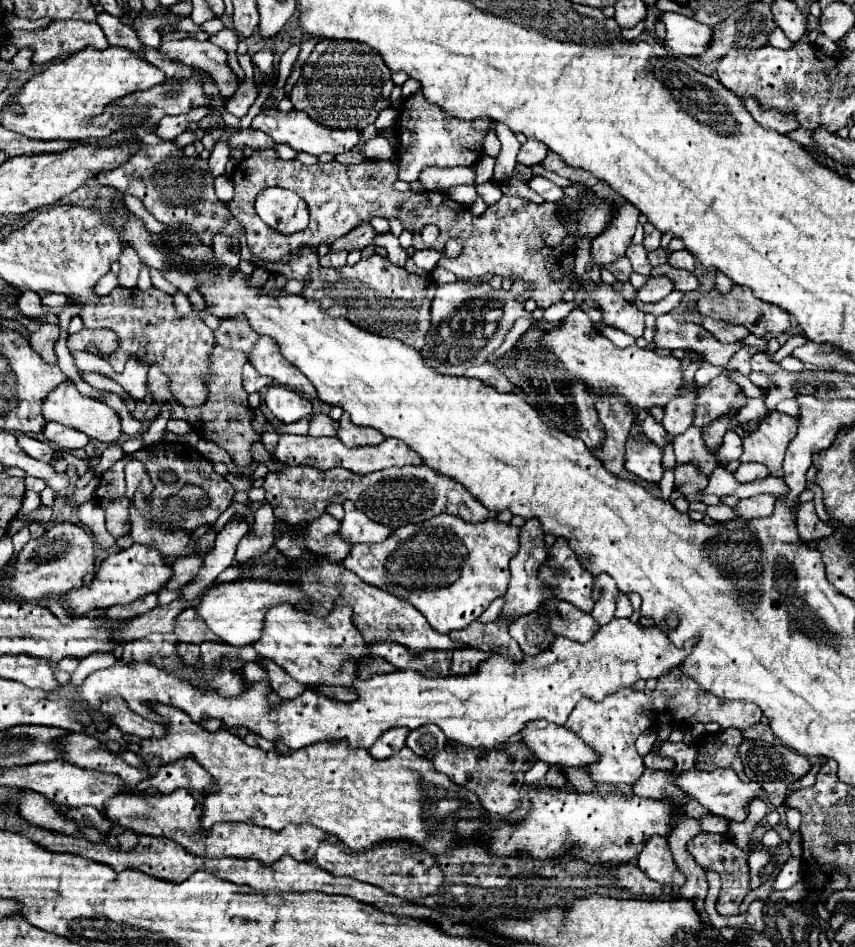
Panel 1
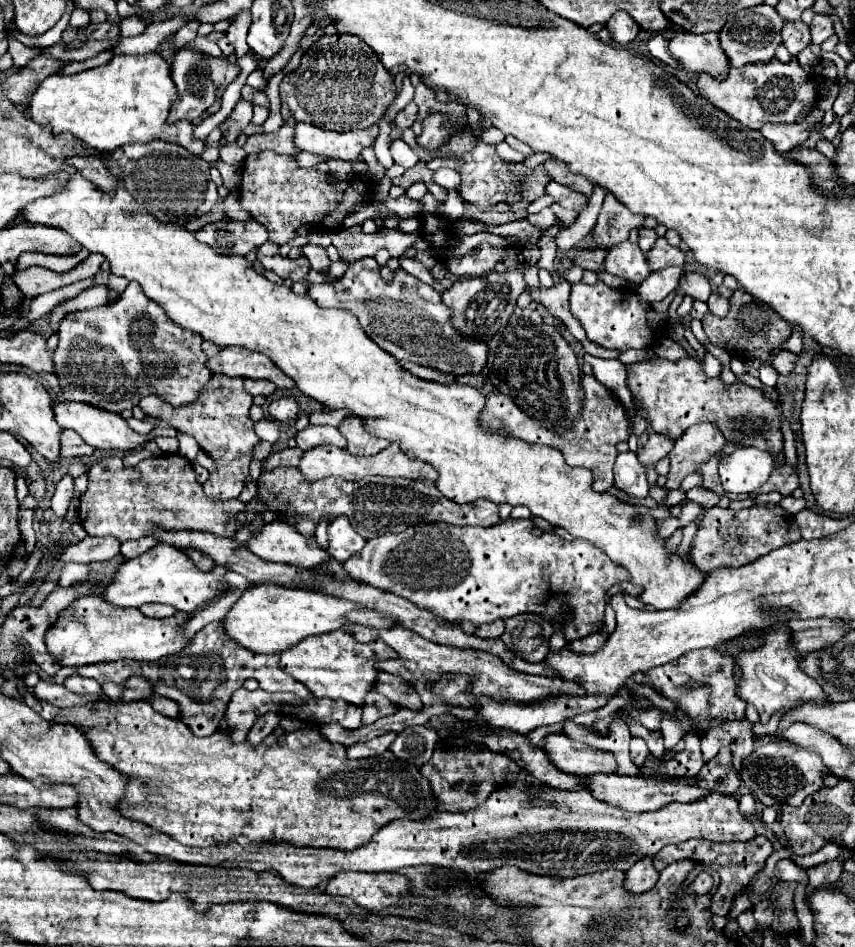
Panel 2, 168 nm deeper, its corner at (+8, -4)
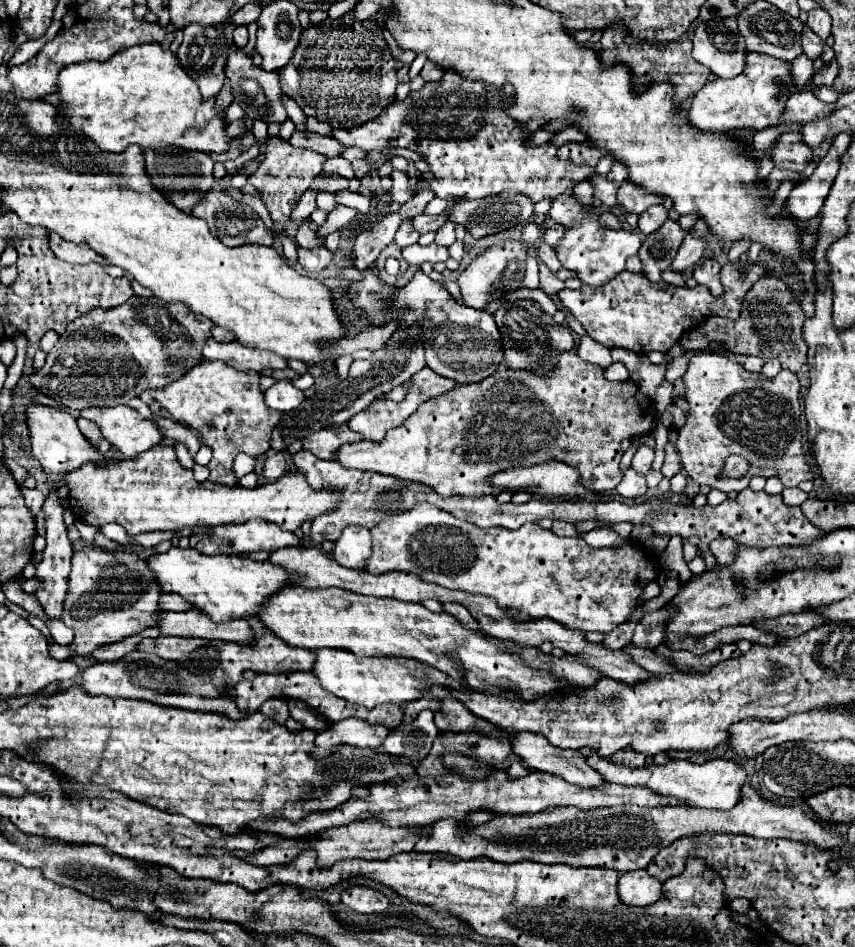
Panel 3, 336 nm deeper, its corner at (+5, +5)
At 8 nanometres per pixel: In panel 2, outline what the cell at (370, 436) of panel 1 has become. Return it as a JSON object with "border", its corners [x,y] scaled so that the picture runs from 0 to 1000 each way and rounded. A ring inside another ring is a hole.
{"border":[[[411,439],[396,450],[396,456],[406,465],[406,477],[420,479],[420,482],[436,482],[457,469],[455,465],[446,465],[446,463],[434,460],[427,454],[425,446],[427,444],[422,439]]]}

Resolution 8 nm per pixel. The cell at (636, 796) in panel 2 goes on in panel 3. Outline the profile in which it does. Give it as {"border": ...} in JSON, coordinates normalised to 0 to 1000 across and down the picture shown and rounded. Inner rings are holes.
{"border":[[[604,774],[599,793],[620,812],[653,818],[676,831],[702,831],[709,825],[683,804],[678,793],[648,789],[629,774]]]}

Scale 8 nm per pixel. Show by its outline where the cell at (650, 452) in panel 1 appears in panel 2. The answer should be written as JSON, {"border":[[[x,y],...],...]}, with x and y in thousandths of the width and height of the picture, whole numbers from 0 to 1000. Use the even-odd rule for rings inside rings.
{"border":[[[740,477],[724,479],[719,486],[719,515],[729,517],[738,526],[757,526],[759,509],[754,494],[743,486]]]}

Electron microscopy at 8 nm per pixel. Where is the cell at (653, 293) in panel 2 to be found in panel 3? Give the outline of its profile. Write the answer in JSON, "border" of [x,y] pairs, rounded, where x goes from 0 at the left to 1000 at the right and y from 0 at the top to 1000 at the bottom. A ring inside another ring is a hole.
{"border":[[[802,248],[802,252],[800,252],[798,259],[795,259],[793,269],[788,271],[788,276],[786,276],[786,280],[784,280],[784,284],[786,284],[788,288],[798,288],[798,286],[802,286],[805,282],[812,282],[812,280],[821,273],[823,261],[826,261],[826,259],[823,259],[821,252],[812,252],[809,248]]]}

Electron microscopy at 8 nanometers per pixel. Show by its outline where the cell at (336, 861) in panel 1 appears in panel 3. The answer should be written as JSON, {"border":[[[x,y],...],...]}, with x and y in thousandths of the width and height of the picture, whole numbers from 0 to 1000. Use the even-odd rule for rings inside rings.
{"border":[[[414,935],[400,941],[400,954],[416,964],[447,964],[454,958],[454,947],[444,941],[437,941],[435,937]]]}

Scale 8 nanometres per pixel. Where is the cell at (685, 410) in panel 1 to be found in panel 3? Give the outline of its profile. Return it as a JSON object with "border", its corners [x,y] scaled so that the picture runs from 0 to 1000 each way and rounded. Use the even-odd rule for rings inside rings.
{"border":[[[749,470],[746,476],[742,478],[742,485],[739,485],[739,493],[746,497],[746,499],[758,499],[760,497],[760,491],[765,487],[765,474],[760,474],[758,470]]]}

